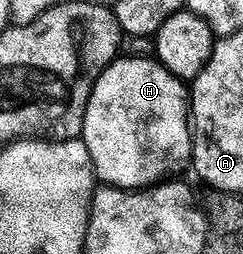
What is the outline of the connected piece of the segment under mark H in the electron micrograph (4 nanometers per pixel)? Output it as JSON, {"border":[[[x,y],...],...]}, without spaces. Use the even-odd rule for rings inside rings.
{"border":[[[118,56],[99,75],[89,96],[79,140],[91,155],[93,172],[102,186],[115,189],[144,189],[174,175],[181,175],[193,156],[193,134],[189,115],[186,82],[167,71],[161,62],[150,57]]]}

